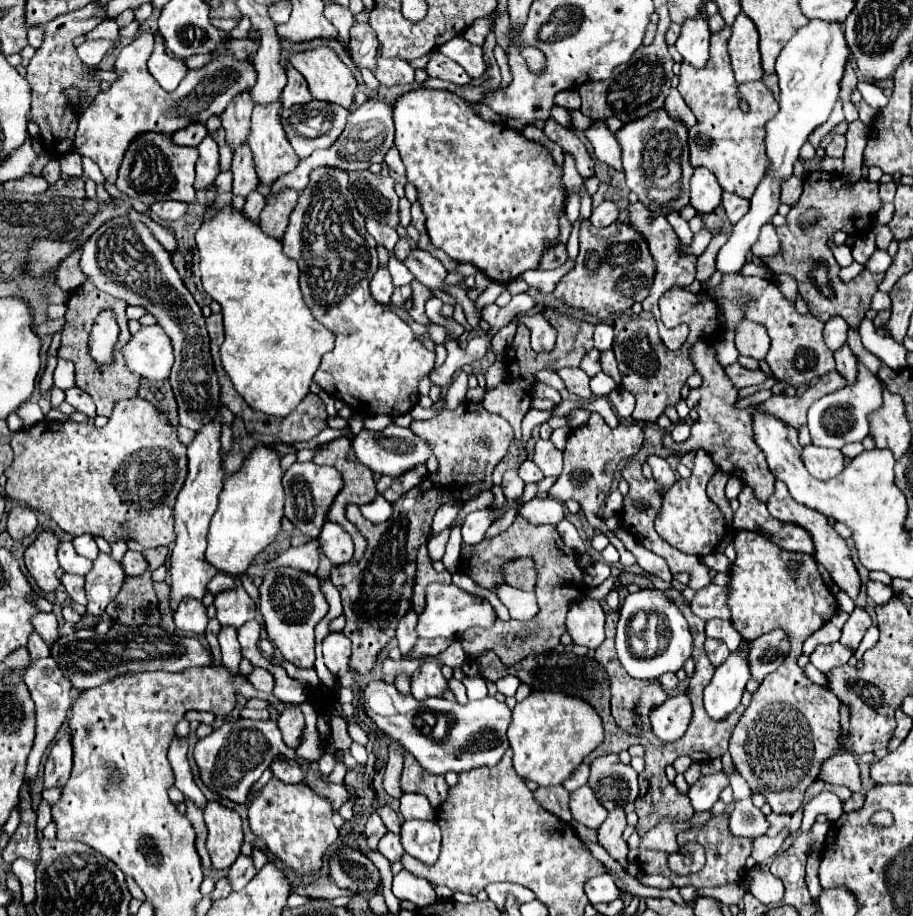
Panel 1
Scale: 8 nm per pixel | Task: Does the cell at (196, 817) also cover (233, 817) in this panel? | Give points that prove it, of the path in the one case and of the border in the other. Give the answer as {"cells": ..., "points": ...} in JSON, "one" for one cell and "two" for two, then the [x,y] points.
{"cells":"two","points":[[204,808],[204,820],[208,829],[206,848],[209,852],[209,855],[211,856],[212,868]]}

